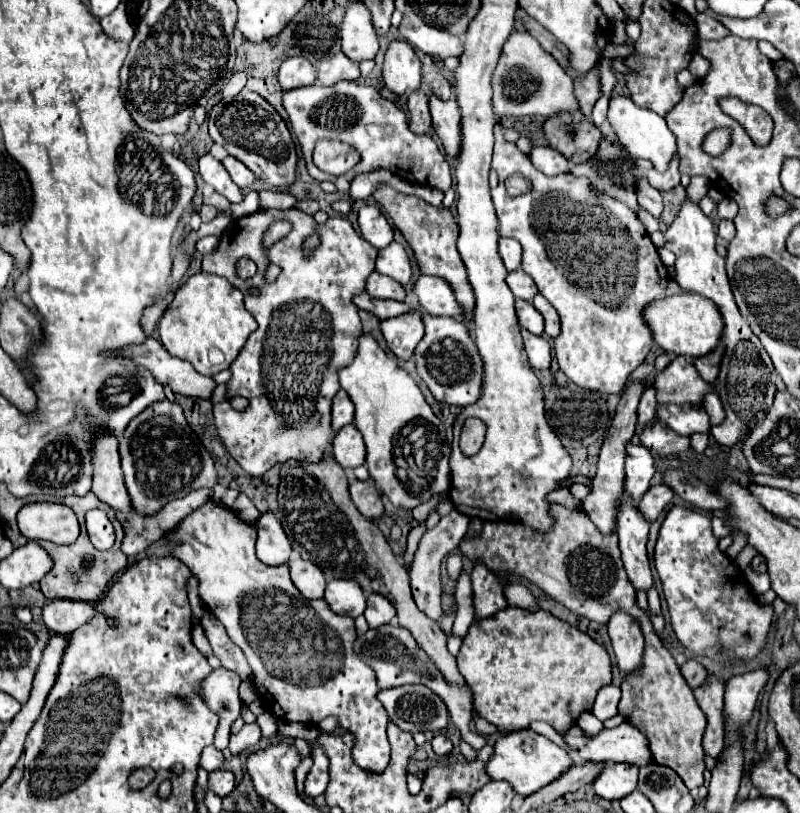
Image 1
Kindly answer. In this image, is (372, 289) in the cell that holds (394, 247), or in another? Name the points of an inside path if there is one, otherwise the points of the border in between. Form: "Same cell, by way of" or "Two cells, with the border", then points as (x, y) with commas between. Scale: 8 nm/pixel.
Two cells, with the border (376, 271), (394, 278), (405, 287)

